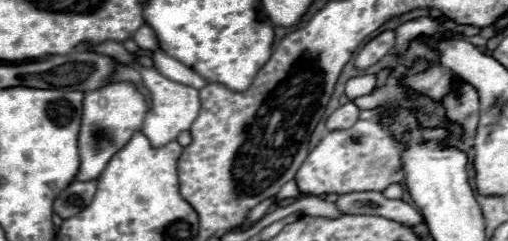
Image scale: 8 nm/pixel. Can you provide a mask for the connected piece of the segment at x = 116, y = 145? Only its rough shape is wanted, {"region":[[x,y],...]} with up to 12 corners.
{"region":[[131,82],[87,92],[81,170],[93,180],[149,112]]}

